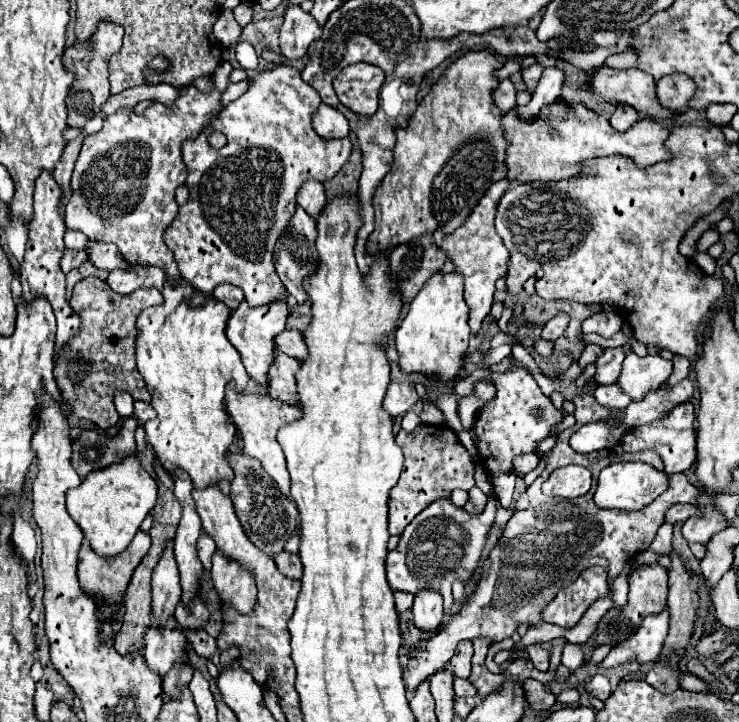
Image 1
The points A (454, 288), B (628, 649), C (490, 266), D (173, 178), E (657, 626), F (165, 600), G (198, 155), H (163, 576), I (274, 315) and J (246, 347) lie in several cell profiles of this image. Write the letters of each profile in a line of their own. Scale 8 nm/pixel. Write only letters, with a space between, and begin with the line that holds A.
A
B E
C
D
F H
G
I J

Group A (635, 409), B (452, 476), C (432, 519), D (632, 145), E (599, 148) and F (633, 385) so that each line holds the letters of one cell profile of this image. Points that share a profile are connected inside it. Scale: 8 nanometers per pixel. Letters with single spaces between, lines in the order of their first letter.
A
B
C
D E
F

